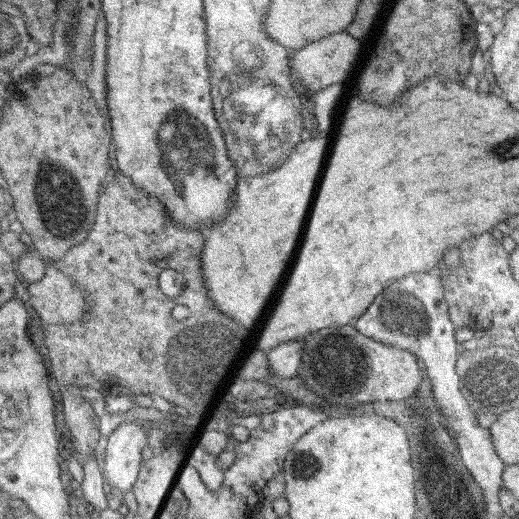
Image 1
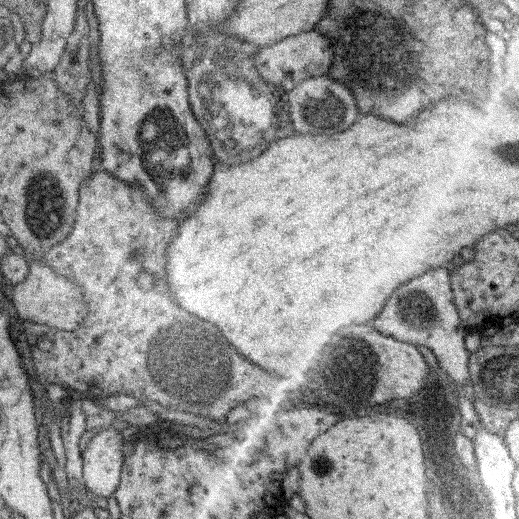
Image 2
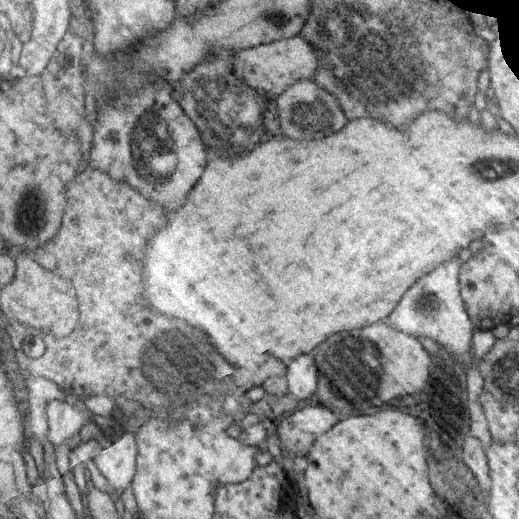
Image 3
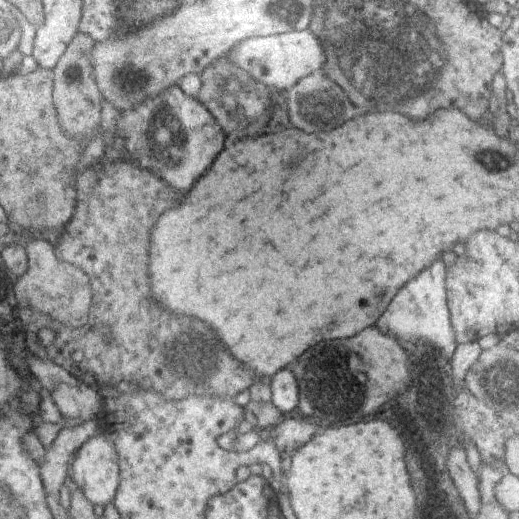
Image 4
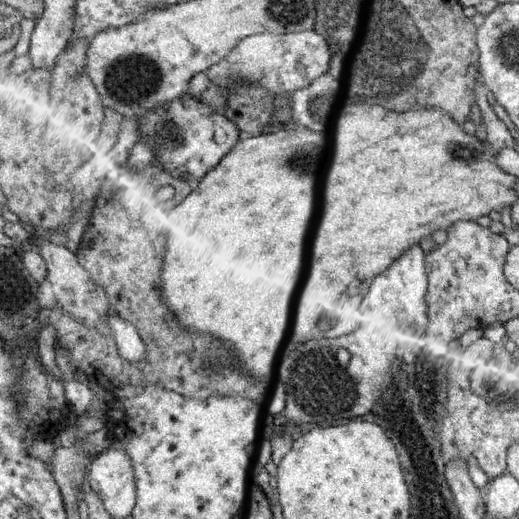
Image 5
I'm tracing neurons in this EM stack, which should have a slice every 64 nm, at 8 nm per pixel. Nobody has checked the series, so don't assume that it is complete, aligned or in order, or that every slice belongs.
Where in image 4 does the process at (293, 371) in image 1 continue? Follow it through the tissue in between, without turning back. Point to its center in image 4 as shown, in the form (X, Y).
(286, 393)

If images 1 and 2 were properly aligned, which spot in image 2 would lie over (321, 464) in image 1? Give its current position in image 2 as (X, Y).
(340, 466)

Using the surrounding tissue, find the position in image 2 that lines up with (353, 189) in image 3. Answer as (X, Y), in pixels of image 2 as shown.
(363, 186)

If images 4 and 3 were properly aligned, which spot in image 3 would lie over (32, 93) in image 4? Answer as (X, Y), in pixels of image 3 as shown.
(18, 102)

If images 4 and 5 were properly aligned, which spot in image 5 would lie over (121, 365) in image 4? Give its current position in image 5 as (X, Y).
(143, 373)

